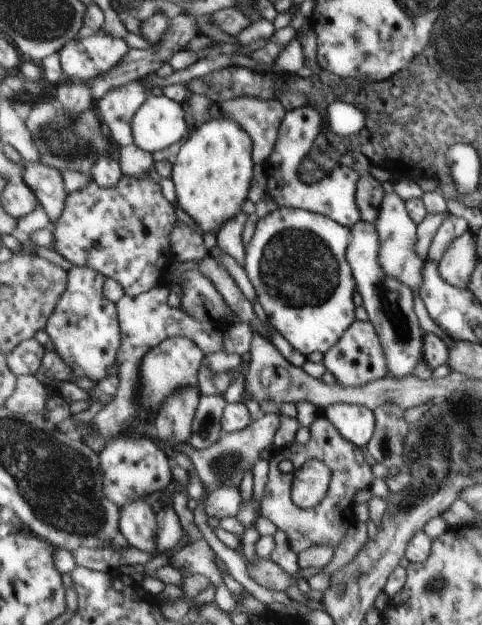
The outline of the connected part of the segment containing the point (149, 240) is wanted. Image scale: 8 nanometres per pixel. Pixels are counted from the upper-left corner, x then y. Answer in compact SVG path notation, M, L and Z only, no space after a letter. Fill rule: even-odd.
M123 176L117 187L103 188L92 181L82 191L70 193L64 212L53 227L55 234L54 251L73 266L89 266L103 273L106 278L118 281L130 296L148 292L156 285L167 281L173 268L170 237L175 227L175 207L163 197L161 185L149 178Z

